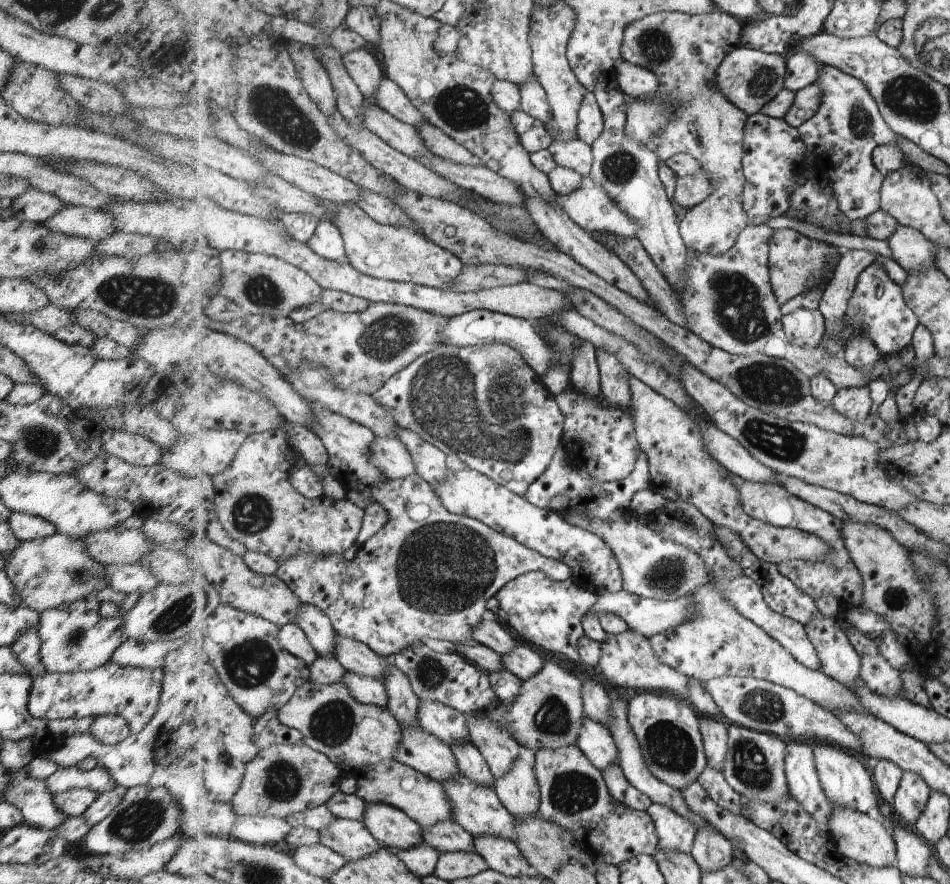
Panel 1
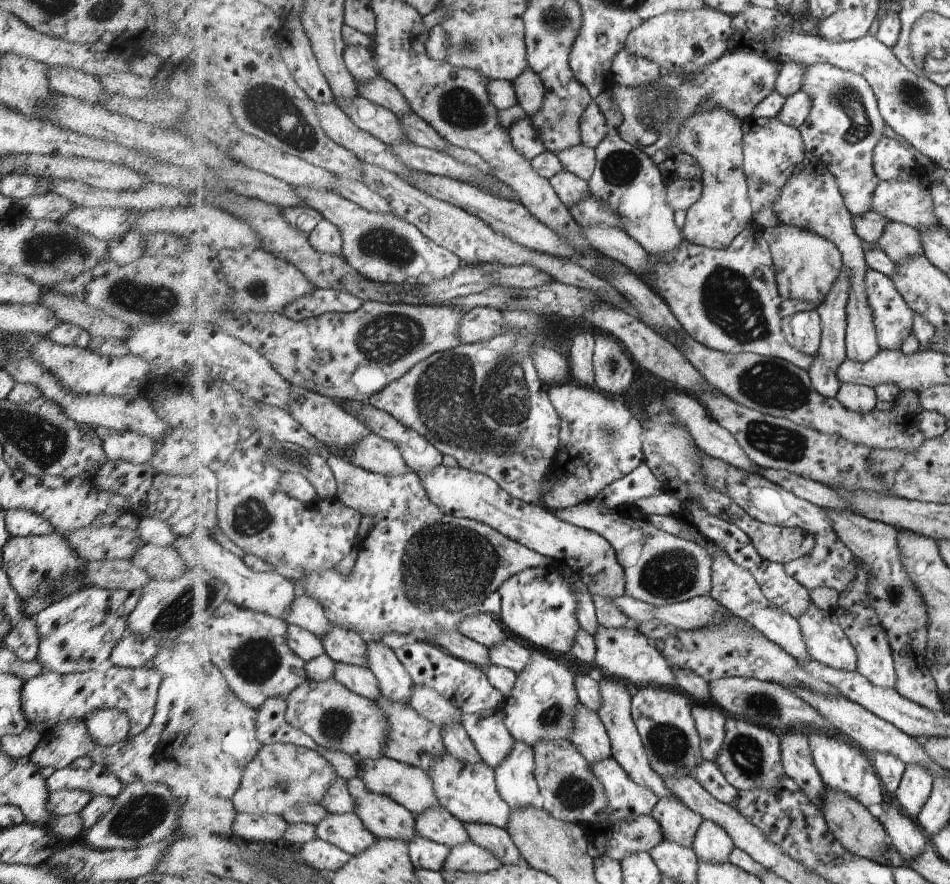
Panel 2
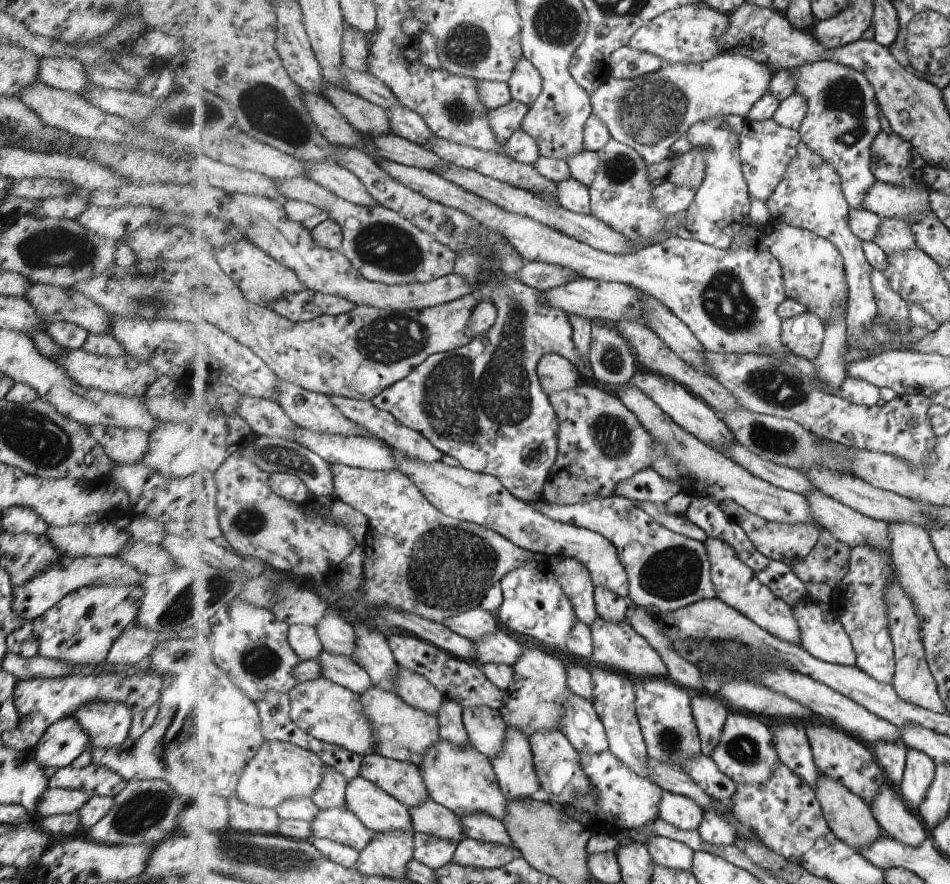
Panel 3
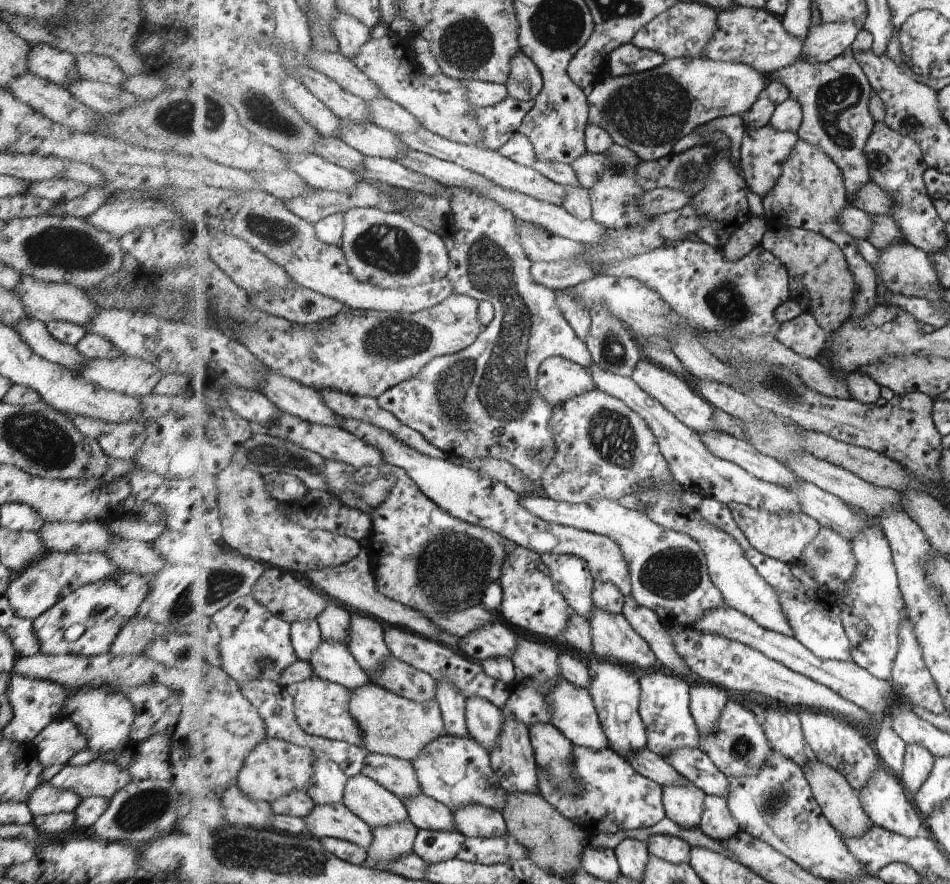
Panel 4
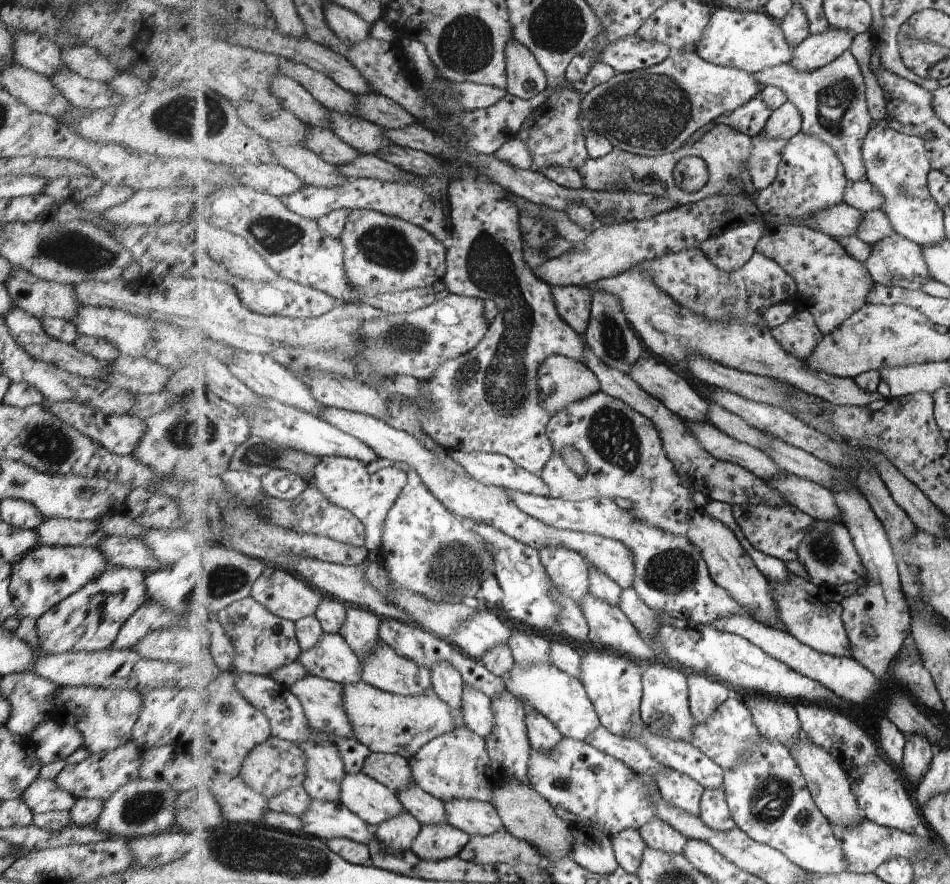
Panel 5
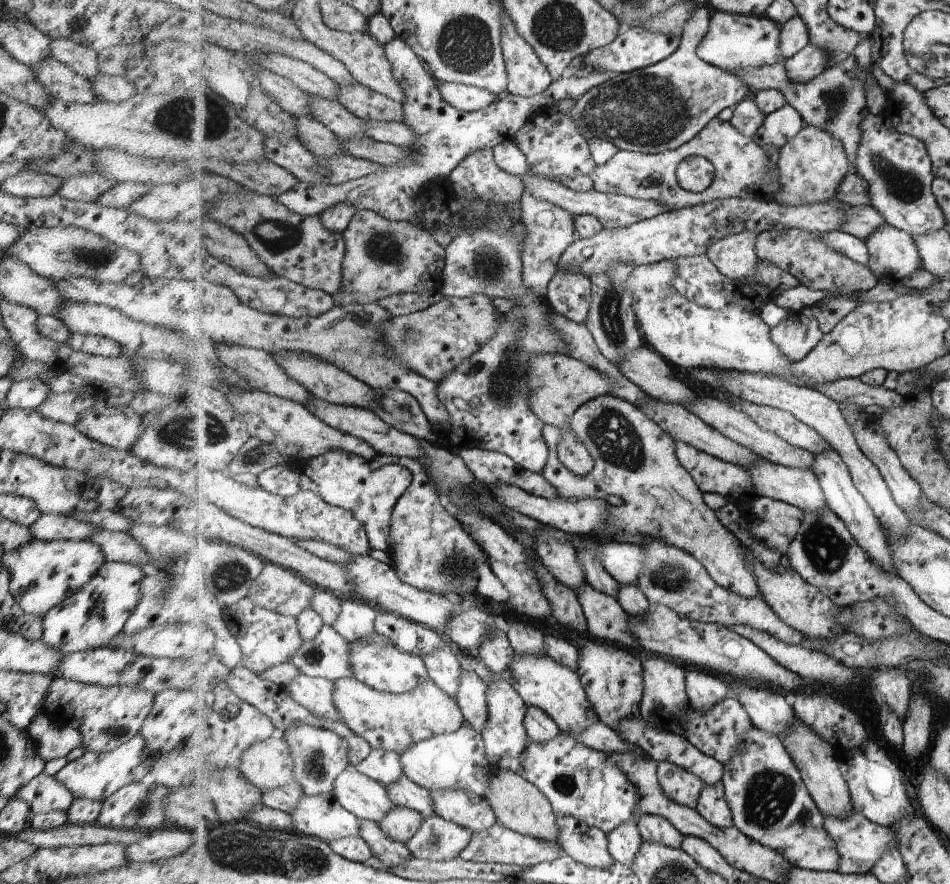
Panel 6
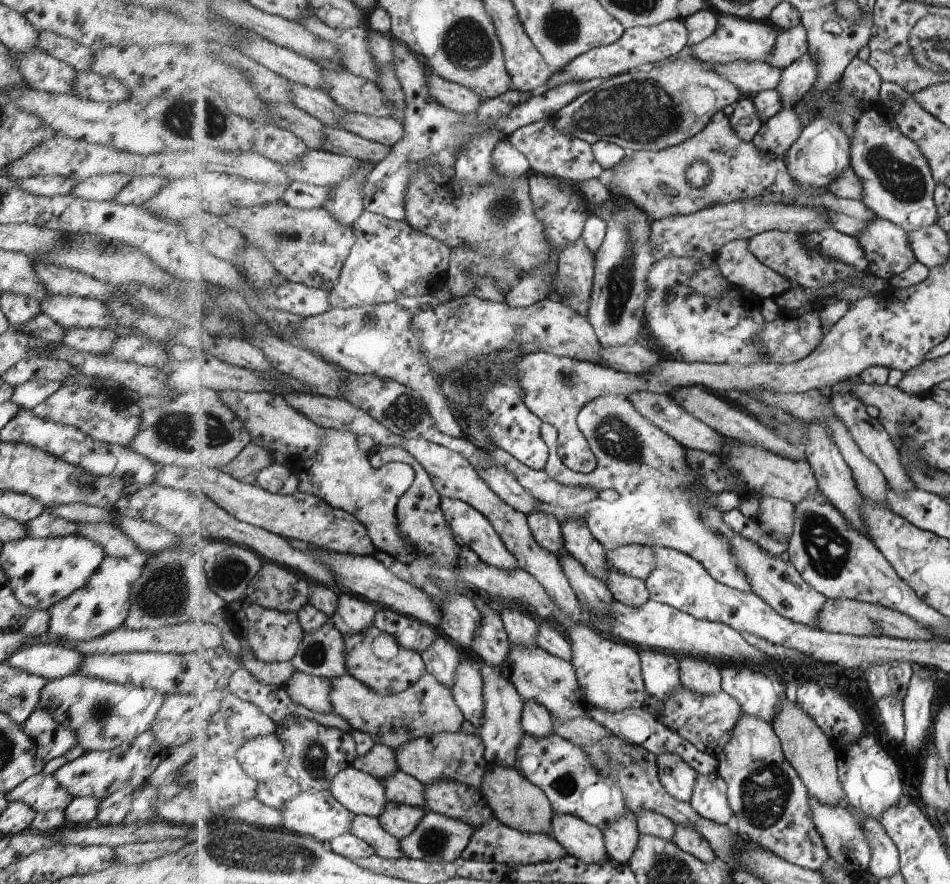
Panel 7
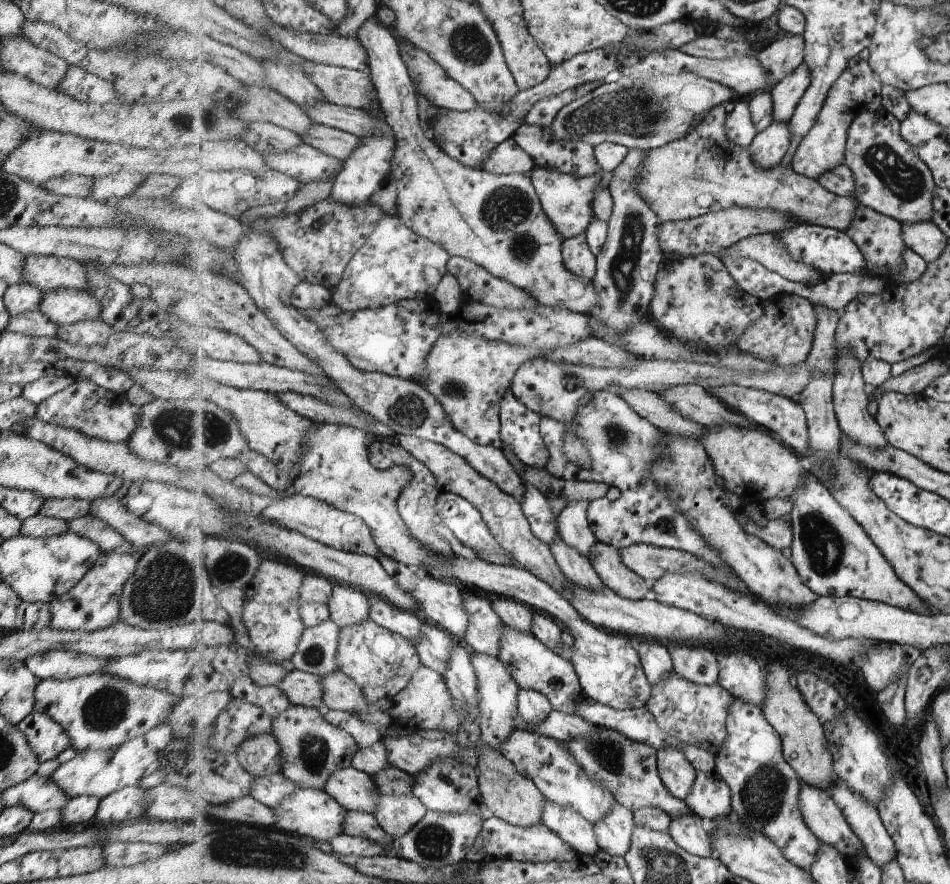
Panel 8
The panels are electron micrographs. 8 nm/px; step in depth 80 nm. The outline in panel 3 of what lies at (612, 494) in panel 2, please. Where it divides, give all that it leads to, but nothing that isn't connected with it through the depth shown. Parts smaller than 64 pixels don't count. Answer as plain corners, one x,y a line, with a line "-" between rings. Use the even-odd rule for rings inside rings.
645,469
622,484
623,486
618,486
616,496
629,500
647,500
657,505
666,503
684,491
678,482
662,477
653,469

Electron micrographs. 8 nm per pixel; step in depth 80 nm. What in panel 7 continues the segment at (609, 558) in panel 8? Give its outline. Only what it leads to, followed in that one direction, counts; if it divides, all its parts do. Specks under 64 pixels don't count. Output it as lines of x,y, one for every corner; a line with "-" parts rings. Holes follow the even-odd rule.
611,567
606,580
608,589
618,601
641,606
651,599
651,588
643,579
634,577

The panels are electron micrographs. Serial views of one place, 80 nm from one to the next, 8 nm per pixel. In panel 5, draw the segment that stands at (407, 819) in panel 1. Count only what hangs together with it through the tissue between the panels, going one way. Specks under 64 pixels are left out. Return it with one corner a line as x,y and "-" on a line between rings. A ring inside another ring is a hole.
349,774
341,780
339,801
374,829
405,812
395,791
368,774

